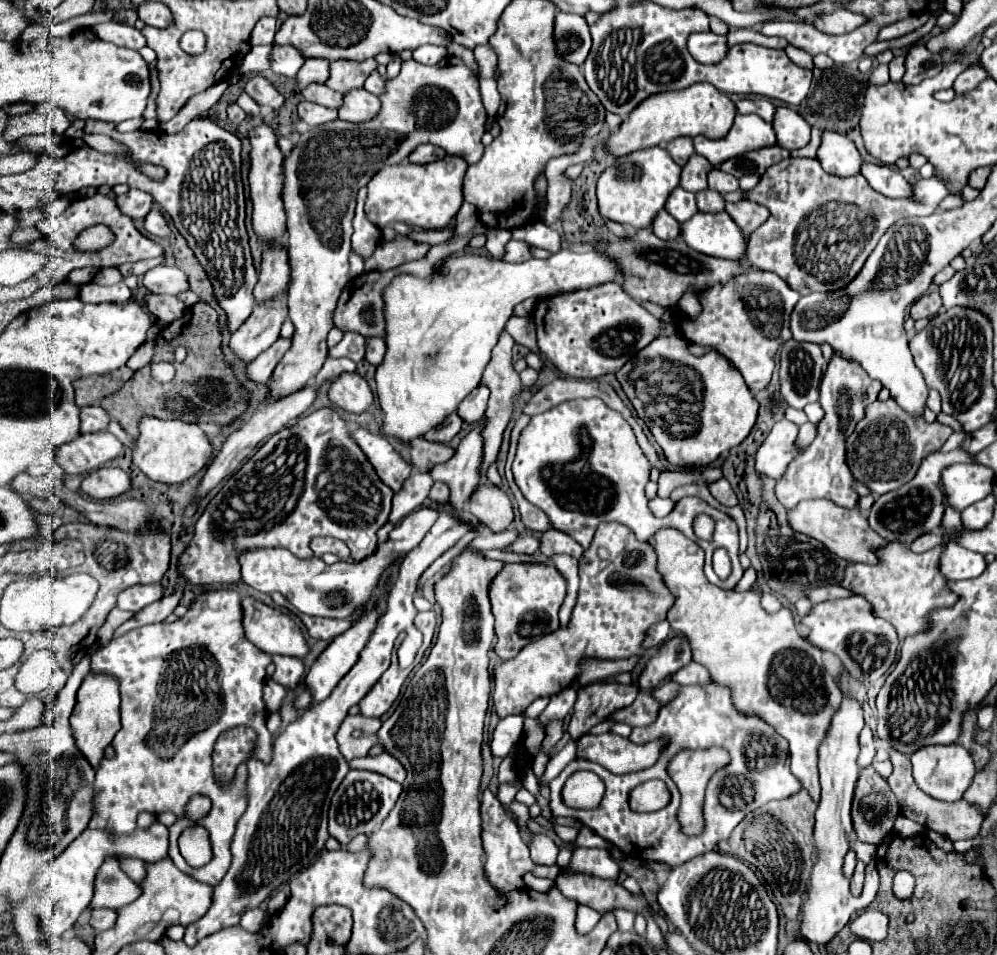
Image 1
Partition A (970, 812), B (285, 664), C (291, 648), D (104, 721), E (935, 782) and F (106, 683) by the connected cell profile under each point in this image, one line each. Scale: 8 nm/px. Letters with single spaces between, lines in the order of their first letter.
A
B
C
D F
E

